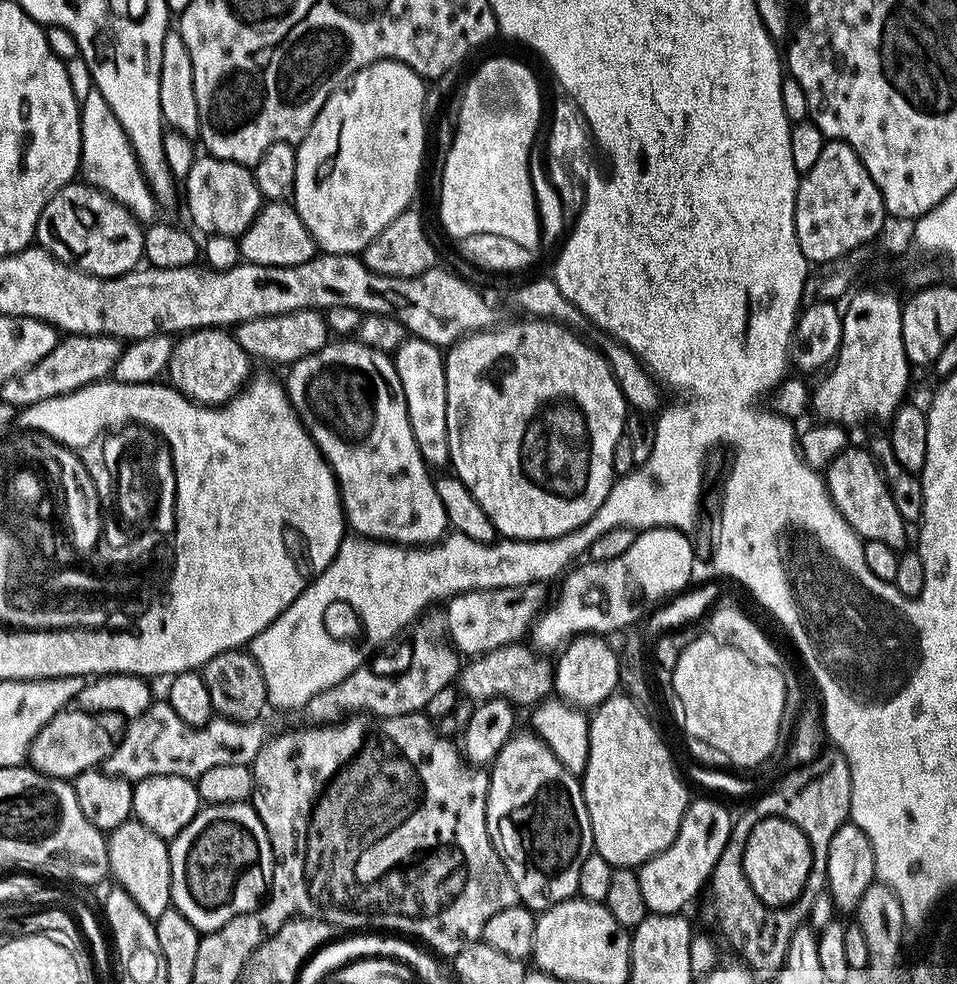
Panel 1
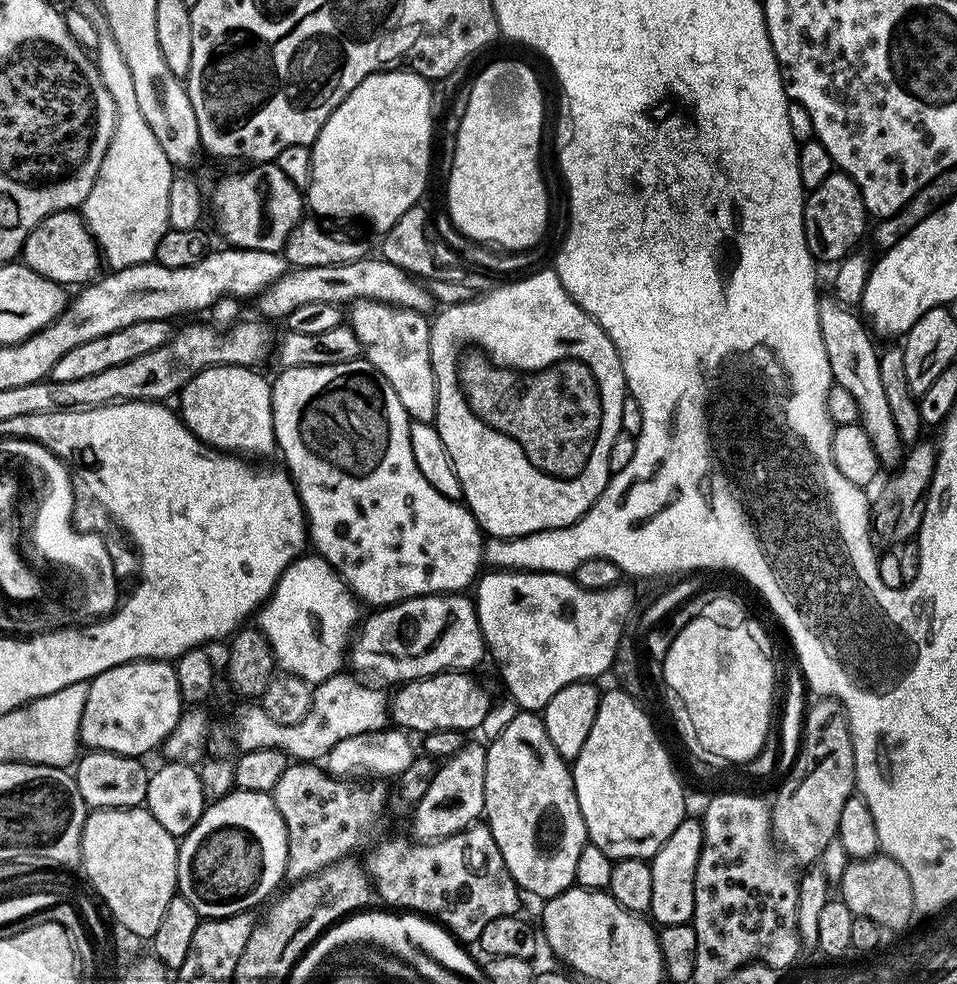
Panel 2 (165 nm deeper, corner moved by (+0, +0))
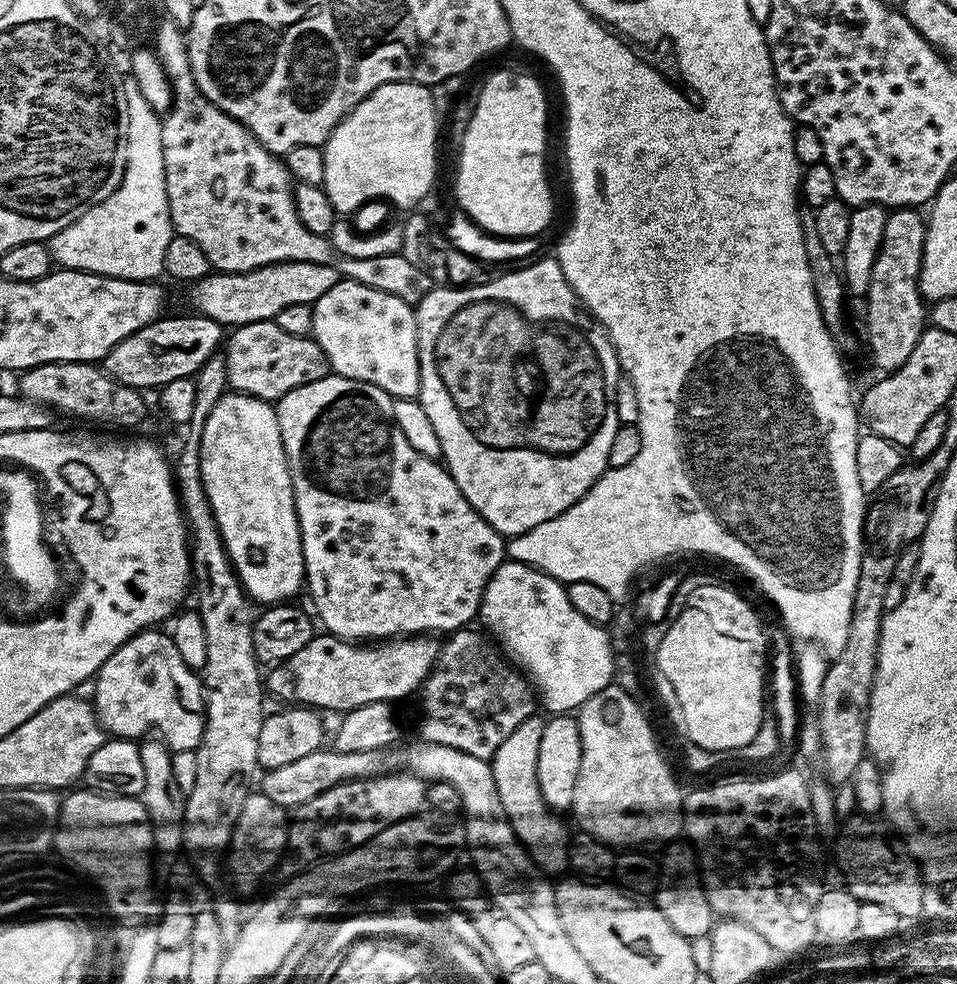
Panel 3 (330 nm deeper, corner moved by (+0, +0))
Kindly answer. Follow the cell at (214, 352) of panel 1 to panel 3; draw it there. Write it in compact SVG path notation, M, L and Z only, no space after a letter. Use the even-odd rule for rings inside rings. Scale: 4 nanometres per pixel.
M229 391L216 403L214 410L210 410L210 414L206 418L206 426L202 430L202 442L200 443L200 477L204 483L204 493L212 507L216 524L220 527L220 536L224 540L224 549L228 552L228 558L232 562L232 567L236 570L236 577L239 578L240 584L244 587L245 592L248 593L249 597L257 605L260 603L260 606L271 606L273 604L291 601L295 597L292 595L299 588L301 591L302 585L306 580L304 575L304 551L302 550L302 542L300 541L300 523L296 517L296 503L294 502L294 494L292 493L292 479L290 478L290 470L288 469L288 459L282 446L282 434L278 426L276 410L269 401L248 396L245 392Z

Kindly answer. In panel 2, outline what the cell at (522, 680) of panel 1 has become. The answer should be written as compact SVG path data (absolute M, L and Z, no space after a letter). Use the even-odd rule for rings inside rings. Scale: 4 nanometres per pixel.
M464 670L439 672L421 680L409 680L390 698L390 720L395 727L415 732L468 732L488 716L492 700L478 681Z

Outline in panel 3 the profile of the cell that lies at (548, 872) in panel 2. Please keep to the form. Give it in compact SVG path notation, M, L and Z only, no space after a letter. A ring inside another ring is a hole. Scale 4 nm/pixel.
M539 715L526 718L498 746L498 750L491 758L494 786L498 786L498 798L502 802L502 810L514 830L516 839L520 841L525 852L532 857L533 864L541 873L560 872L569 867L568 842L570 832L564 829L564 824L559 820L557 813L548 807L542 798L538 786L538 746L542 743L542 730L544 720Z

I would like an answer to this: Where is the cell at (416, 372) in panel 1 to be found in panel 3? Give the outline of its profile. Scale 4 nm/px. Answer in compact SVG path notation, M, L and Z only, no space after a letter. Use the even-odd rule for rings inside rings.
M342 278L312 305L312 339L322 346L328 367L337 376L378 386L398 400L420 395L420 359L413 305L382 290Z

